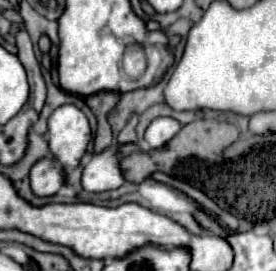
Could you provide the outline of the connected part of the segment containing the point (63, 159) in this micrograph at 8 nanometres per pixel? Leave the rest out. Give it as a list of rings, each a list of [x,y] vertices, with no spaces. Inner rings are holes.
[[[73,104],[59,106],[49,116],[49,148],[65,168],[75,168],[91,140],[87,116]]]

